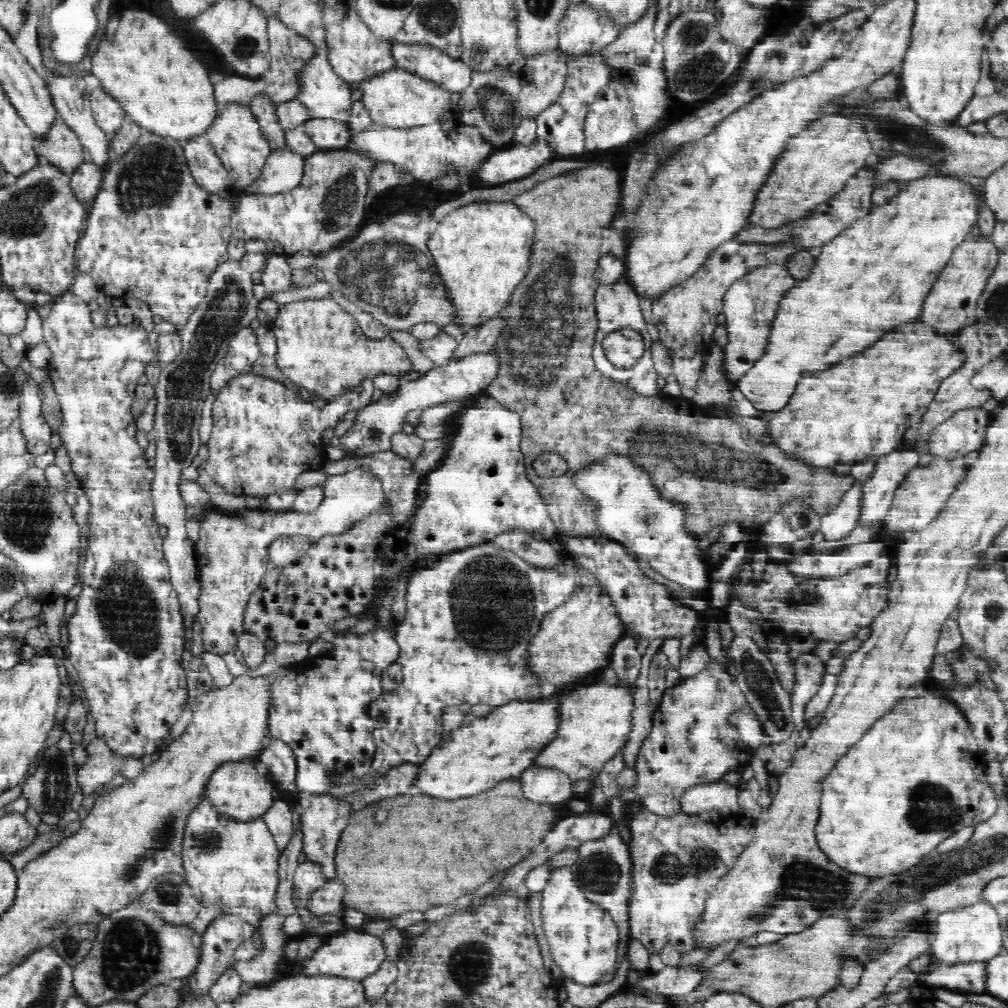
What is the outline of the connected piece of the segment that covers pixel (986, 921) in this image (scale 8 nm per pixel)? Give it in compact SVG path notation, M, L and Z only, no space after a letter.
M985 896L976 904L943 912L939 916L938 930L935 930L930 950L936 960L945 964L987 962L1005 952L1002 922L997 908Z

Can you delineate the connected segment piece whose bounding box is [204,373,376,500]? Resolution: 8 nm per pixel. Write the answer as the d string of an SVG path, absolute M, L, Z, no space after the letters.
M253 373L237 376L215 398L213 429L206 443L211 457L204 465L205 470L216 484L237 496L250 496L258 500L258 496L284 492L293 488L300 474L310 470L323 470L330 462L325 450L328 444L322 439L322 432L326 428L335 428L348 412L368 406L375 398L373 380L366 379L346 393L334 397L323 409L318 409L304 394L288 389L279 381Z

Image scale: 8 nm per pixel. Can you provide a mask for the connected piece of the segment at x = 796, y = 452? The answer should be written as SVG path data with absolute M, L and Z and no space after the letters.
M916 322L901 324L897 332L890 332L870 348L852 358L836 362L828 370L802 372L788 404L776 412L762 412L760 420L770 430L771 445L790 458L804 462L808 467L830 469L836 464L865 462L900 447L904 430L921 422L940 383L964 362L964 355L952 347L946 337L934 333L934 328Z

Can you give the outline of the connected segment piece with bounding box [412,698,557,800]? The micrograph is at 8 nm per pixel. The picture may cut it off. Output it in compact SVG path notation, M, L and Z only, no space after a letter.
M556 698L512 702L495 707L487 716L476 718L469 725L444 731L440 744L428 752L424 762L416 764L412 786L438 800L456 800L488 790L506 778L520 776L524 768L532 766L536 752L554 738L557 725L554 702Z

